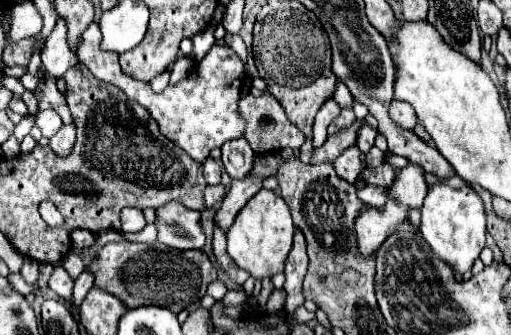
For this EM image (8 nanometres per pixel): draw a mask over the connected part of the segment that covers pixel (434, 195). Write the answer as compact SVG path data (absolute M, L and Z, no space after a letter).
M451 177L449 181L441 179L437 185L431 185L421 207L421 235L433 253L455 273L463 275L465 271L471 271L475 259L485 247L487 235L485 211L479 195L461 177Z

